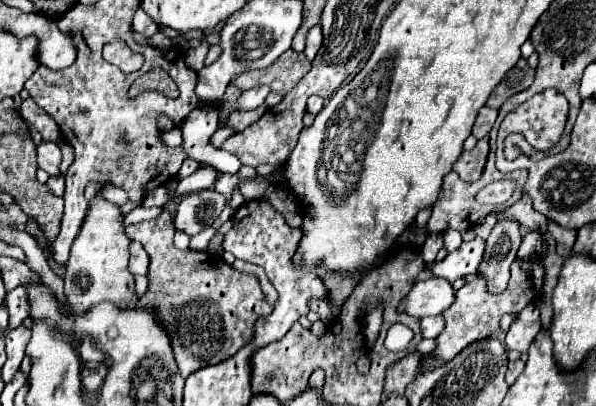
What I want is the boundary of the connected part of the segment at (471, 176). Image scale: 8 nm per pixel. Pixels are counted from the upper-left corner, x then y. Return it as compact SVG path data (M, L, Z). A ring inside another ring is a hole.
M482 138L478 140L478 144L474 146L474 150L470 152L464 152L456 162L454 162L454 172L458 172L460 180L466 180L466 182L476 182L482 172L484 172L484 164L486 164L486 158L488 158L488 138Z

